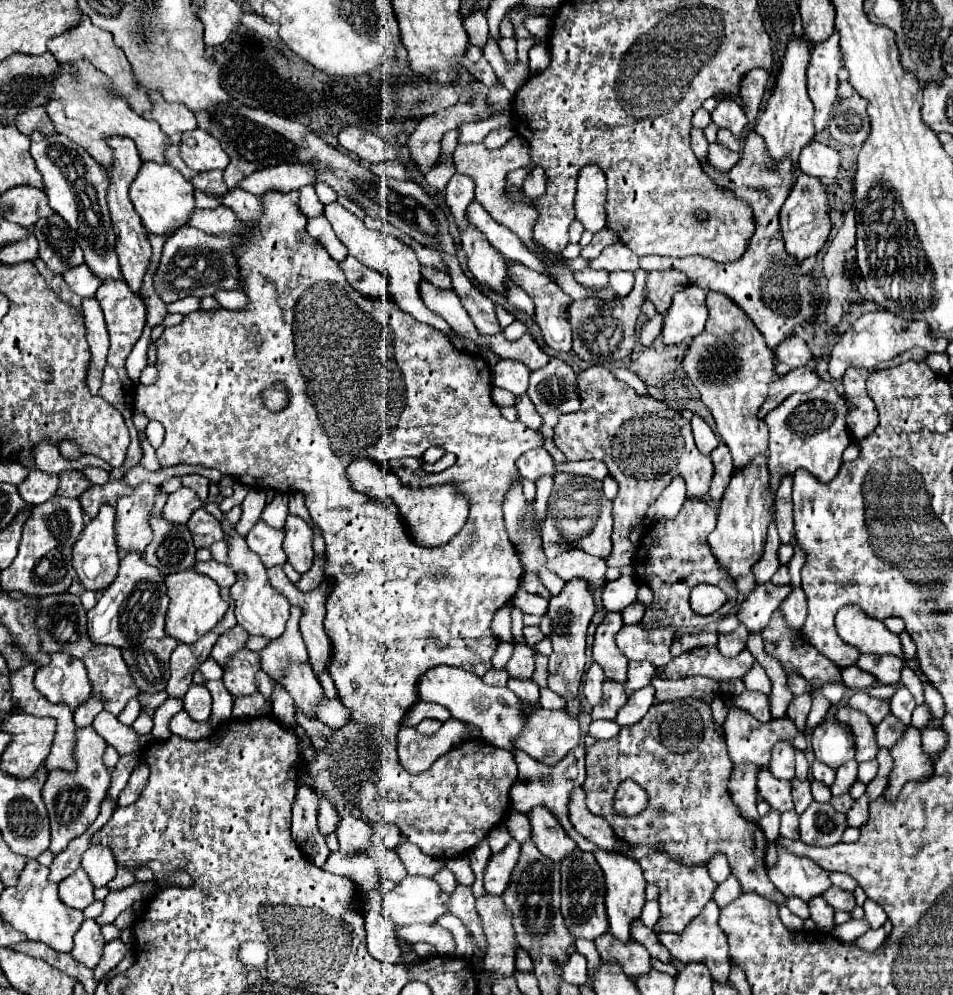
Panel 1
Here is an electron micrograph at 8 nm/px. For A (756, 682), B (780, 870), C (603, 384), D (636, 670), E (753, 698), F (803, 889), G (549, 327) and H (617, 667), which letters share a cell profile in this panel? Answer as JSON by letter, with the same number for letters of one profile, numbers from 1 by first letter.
{"A":1,"B":2,"C":3,"D":4,"E":5,"F":2,"G":6,"H":7}

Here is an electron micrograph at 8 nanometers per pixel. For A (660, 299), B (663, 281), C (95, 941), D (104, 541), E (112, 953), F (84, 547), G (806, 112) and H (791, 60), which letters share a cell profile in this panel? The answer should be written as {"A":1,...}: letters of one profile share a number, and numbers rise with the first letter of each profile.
{"A":1,"B":1,"C":2,"D":3,"E":4,"F":3,"G":5,"H":5}

